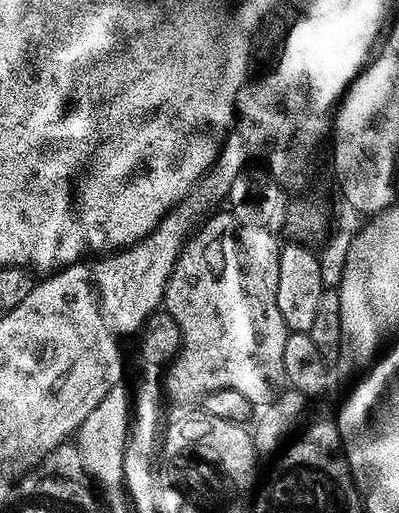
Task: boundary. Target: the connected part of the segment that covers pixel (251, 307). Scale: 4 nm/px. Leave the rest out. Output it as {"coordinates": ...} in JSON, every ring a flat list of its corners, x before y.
{"coordinates":[[217,210,185,241,163,301,164,311,175,318,182,334,181,349,163,376,164,395,169,400,200,401,215,390,239,390,255,406,264,406,282,391,286,383,283,346,287,346,290,330,279,314,281,244,271,233,269,228,243,226,232,212]]}

